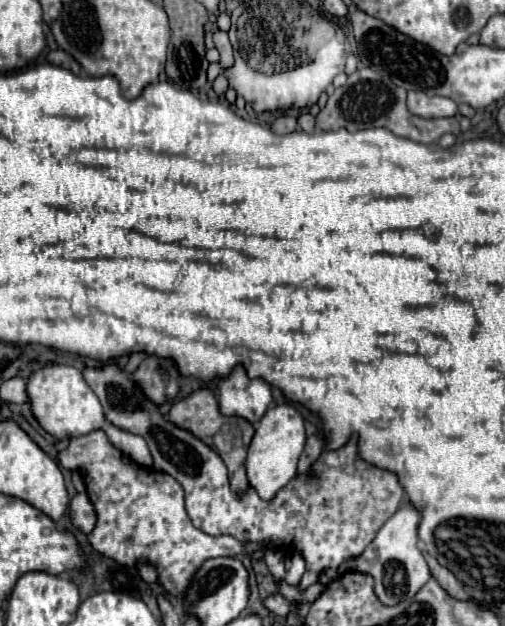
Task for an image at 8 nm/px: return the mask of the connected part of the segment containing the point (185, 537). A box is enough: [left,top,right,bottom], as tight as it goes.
[57,429,245,597]

